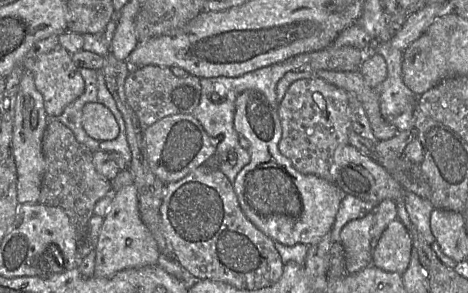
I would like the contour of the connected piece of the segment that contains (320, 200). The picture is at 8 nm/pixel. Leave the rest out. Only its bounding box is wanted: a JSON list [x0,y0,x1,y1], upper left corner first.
[233,90,344,246]

